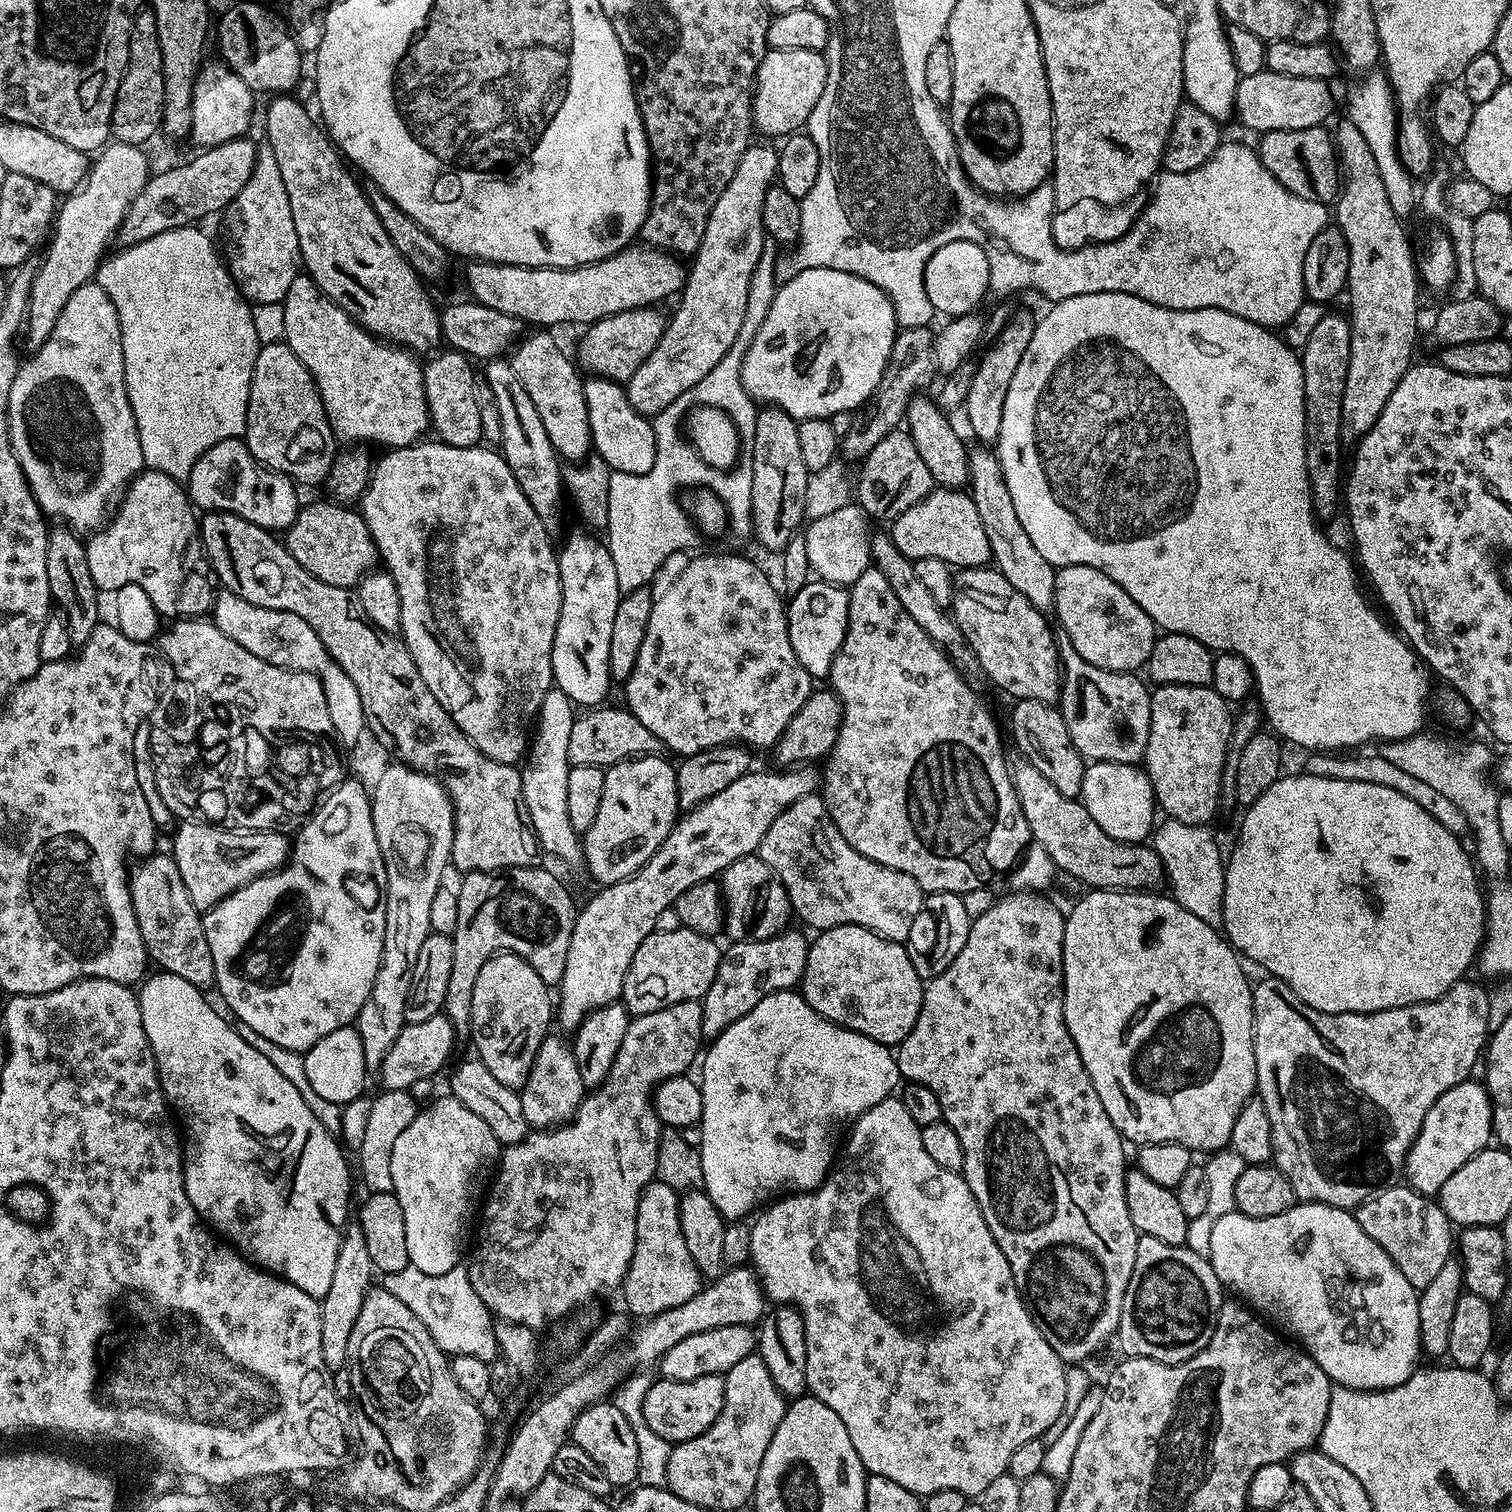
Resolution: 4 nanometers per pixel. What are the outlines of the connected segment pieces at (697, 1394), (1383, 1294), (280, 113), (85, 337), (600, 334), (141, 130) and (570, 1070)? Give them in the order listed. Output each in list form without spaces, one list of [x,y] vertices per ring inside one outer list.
[[[723,1375],[703,1376],[690,1382],[656,1378],[652,1380],[650,1390],[646,1390],[642,1414],[646,1418],[646,1426],[650,1426],[650,1430],[654,1430],[658,1438],[666,1438],[669,1442],[689,1440],[698,1438],[698,1434],[710,1427],[718,1414],[722,1414],[723,1397]]]
[[[1298,1202],[1282,1214],[1274,1214],[1274,1218],[1250,1218],[1246,1214],[1233,1210],[1222,1214],[1222,1218],[1214,1222],[1214,1230],[1210,1230],[1210,1250],[1206,1255],[1212,1263],[1212,1269],[1220,1285],[1229,1293],[1237,1292],[1232,1294],[1239,1297],[1245,1305],[1255,1309],[1261,1317],[1271,1321],[1277,1329],[1285,1328],[1280,1330],[1287,1333],[1289,1337],[1297,1336],[1292,1338],[1298,1341],[1303,1351],[1314,1357],[1318,1366],[1322,1366],[1322,1370],[1333,1385],[1363,1392],[1383,1392],[1385,1388],[1393,1388],[1406,1382],[1412,1377],[1412,1373],[1417,1371],[1416,1359],[1421,1359],[1422,1356],[1418,1334],[1418,1302],[1420,1301],[1418,1289],[1410,1286],[1410,1282],[1406,1282],[1406,1277],[1402,1275],[1402,1270],[1398,1270],[1398,1266],[1394,1266],[1390,1254],[1386,1254],[1386,1250],[1382,1250],[1382,1246],[1378,1246],[1378,1242],[1374,1242],[1374,1238],[1370,1238],[1370,1234],[1366,1234],[1362,1226],[1358,1226],[1355,1215],[1349,1209],[1335,1208],[1329,1204]]]
[[[280,94],[269,99],[272,101],[264,112],[264,130],[290,198],[303,271],[373,336],[416,354],[439,349],[440,312],[424,293],[422,278],[398,254],[398,246],[390,242],[382,218],[374,214],[369,193],[364,193],[359,182],[348,173],[349,165],[321,121],[313,113],[312,117],[294,97]]]
[[[89,282],[78,286],[78,290],[70,294],[66,306],[62,306],[62,314],[58,314],[58,322],[54,322],[54,330],[50,330],[50,338],[46,338],[42,347],[31,353],[21,363],[18,374],[14,378],[14,386],[10,386],[8,433],[18,466],[22,466],[22,474],[26,478],[29,490],[34,494],[40,511],[48,518],[57,516],[60,519],[57,521],[63,522],[77,534],[91,534],[97,531],[105,523],[106,517],[113,511],[114,506],[119,505],[126,486],[131,484],[132,479],[144,468],[142,442],[138,438],[138,426],[134,422],[134,410],[130,406],[130,398],[124,381],[122,330],[118,322],[118,310],[114,310],[114,302],[110,302],[106,290],[102,290],[100,284]]]
[[[656,306],[631,308],[613,316],[603,316],[596,323],[587,325],[585,332],[588,333],[580,340],[579,367],[593,377],[619,382],[628,381],[634,370],[638,370],[638,366],[642,366],[642,362],[650,358],[650,350],[658,346],[658,338],[662,338],[666,316],[663,316],[660,310]]]
[[[150,10],[136,13],[130,30],[130,46],[128,47],[128,65],[124,71],[122,82],[118,86],[118,94],[112,111],[111,139],[117,144],[147,145],[147,140],[155,132],[161,131],[164,123],[164,79],[162,78],[162,46],[158,46],[158,22],[154,22],[154,14]]]
[[[549,1034],[544,1037],[530,1066],[524,1087],[518,1092],[526,1122],[536,1130],[567,1124],[586,1095],[582,1074],[578,1074],[578,1062],[574,1062],[572,1045],[563,1035],[560,1036]]]

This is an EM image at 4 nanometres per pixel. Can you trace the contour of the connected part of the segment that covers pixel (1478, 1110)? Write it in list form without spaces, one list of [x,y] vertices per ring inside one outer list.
[[[1472,1078],[1458,1086],[1450,1086],[1450,1090],[1430,1106],[1420,1133],[1404,1160],[1402,1176],[1407,1187],[1424,1196],[1435,1197],[1442,1186],[1446,1186],[1446,1178],[1450,1178],[1458,1166],[1466,1166],[1474,1154],[1489,1147],[1492,1139],[1492,1103],[1487,1088]]]

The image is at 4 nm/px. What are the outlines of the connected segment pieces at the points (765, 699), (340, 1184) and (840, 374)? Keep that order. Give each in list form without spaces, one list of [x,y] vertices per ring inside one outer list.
[[[724,552],[721,556],[696,556],[676,576],[676,581],[657,595],[652,602],[650,610],[650,622],[646,622],[646,638],[642,638],[642,646],[638,650],[638,658],[634,662],[634,670],[630,678],[623,681],[624,700],[629,712],[654,734],[654,738],[661,745],[664,744],[672,752],[677,752],[677,757],[693,756],[702,750],[722,748],[733,742],[747,746],[749,749],[756,748],[775,749],[776,743],[782,738],[786,726],[790,726],[790,718],[802,710],[802,706],[808,701],[814,691],[814,677],[802,670],[798,658],[794,658],[794,650],[790,646],[790,634],[788,633],[788,613],[785,601],[780,601],[781,593],[772,585],[772,580],[752,560],[744,556],[730,556]]]
[[[163,970],[155,974],[157,976],[149,975],[139,985],[138,999],[142,1010],[142,1026],[146,1030],[146,1038],[154,1054],[156,1073],[160,1076],[160,1088],[164,1091],[165,1100],[182,1121],[186,1198],[190,1198],[194,1210],[205,1224],[215,1229],[231,1247],[235,1248],[241,1256],[251,1260],[257,1268],[267,1270],[273,1276],[289,1280],[294,1286],[298,1286],[298,1290],[310,1294],[315,1300],[323,1300],[330,1290],[330,1281],[334,1278],[334,1262],[338,1262],[341,1229],[345,1227],[349,1219],[347,1218],[348,1195],[352,1192],[352,1176],[348,1173],[348,1160],[344,1157],[343,1150],[340,1149],[338,1142],[340,1140],[329,1133],[326,1127],[322,1126],[322,1122],[314,1118],[293,1083],[288,1082],[265,1055],[260,1054],[258,1050],[236,1035],[235,1027],[220,1020],[219,1014],[212,1012],[210,1005],[204,1004],[203,998],[200,997],[203,995],[198,994],[193,984],[181,980],[178,974],[170,974]]]
[[[807,268],[796,273],[794,277],[795,284],[796,292],[777,291],[774,306],[770,310],[770,314],[766,314],[766,322],[758,329],[759,334],[756,336],[756,340],[750,344],[748,359],[742,366],[742,382],[748,393],[752,395],[753,400],[764,406],[786,410],[786,414],[790,414],[797,422],[809,420],[810,418],[822,420],[839,412],[855,413],[857,409],[868,403],[868,399],[874,394],[874,390],[888,365],[890,350],[894,346],[894,338],[898,331],[894,306],[888,295],[878,286],[874,286],[874,282],[866,282],[866,278],[842,270]]]

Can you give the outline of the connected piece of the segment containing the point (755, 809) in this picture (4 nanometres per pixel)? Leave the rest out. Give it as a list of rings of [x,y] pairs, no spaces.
[[[814,764],[774,770],[750,771],[726,786],[721,793],[687,809],[673,824],[662,846],[658,846],[656,853],[633,876],[603,885],[596,890],[600,892],[594,893],[582,904],[576,913],[574,934],[570,934],[570,950],[566,950],[566,970],[562,970],[558,985],[558,1024],[560,1020],[565,1033],[575,1033],[590,1013],[605,1008],[607,1004],[617,1003],[623,997],[626,970],[630,970],[630,962],[634,962],[634,950],[642,946],[650,933],[657,931],[656,919],[667,908],[669,911],[681,894],[698,882],[719,877],[730,865],[738,862],[738,858],[753,855],[759,849],[762,838],[766,838],[766,830],[774,826],[774,818],[778,818],[778,814],[782,814],[798,798],[813,795],[822,782],[821,771]]]

